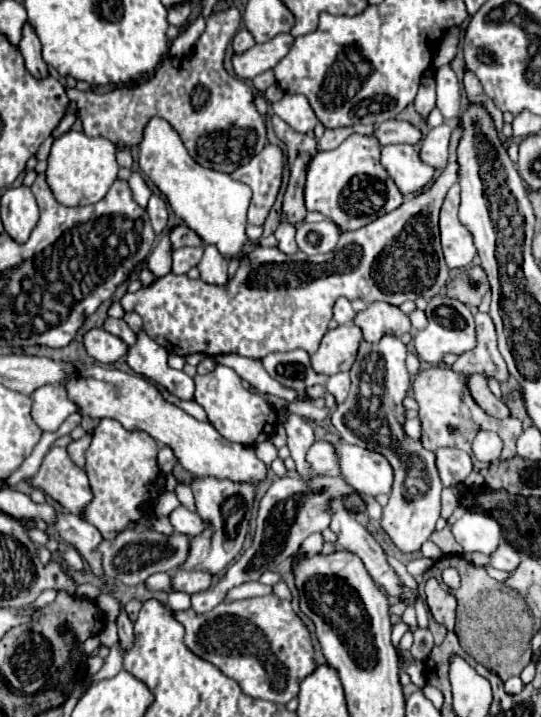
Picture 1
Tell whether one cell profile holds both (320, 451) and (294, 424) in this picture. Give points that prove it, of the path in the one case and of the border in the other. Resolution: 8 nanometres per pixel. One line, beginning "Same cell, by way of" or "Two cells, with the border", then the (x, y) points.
Two cells, with the border (312, 475), (308, 462), (305, 460), (305, 454), (308, 452), (308, 449), (315, 443), (315, 440), (317, 438)

